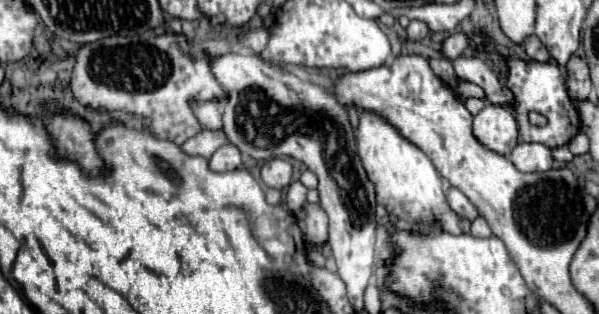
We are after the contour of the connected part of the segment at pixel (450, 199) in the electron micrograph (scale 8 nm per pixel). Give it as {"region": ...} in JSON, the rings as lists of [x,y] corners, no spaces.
{"region":[[[449,188],[447,190],[447,204],[451,206],[451,210],[461,216],[461,218],[467,218],[467,220],[475,220],[479,216],[477,208],[467,200],[467,196],[463,192],[459,192],[457,188]]]}

